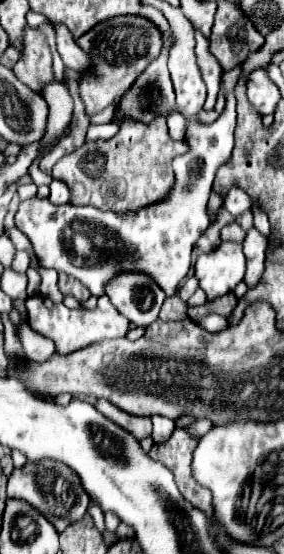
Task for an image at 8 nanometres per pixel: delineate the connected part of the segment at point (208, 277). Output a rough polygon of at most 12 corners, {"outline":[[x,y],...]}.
{"outline":[[241,245],[199,255],[195,277],[209,299],[245,277]]}

